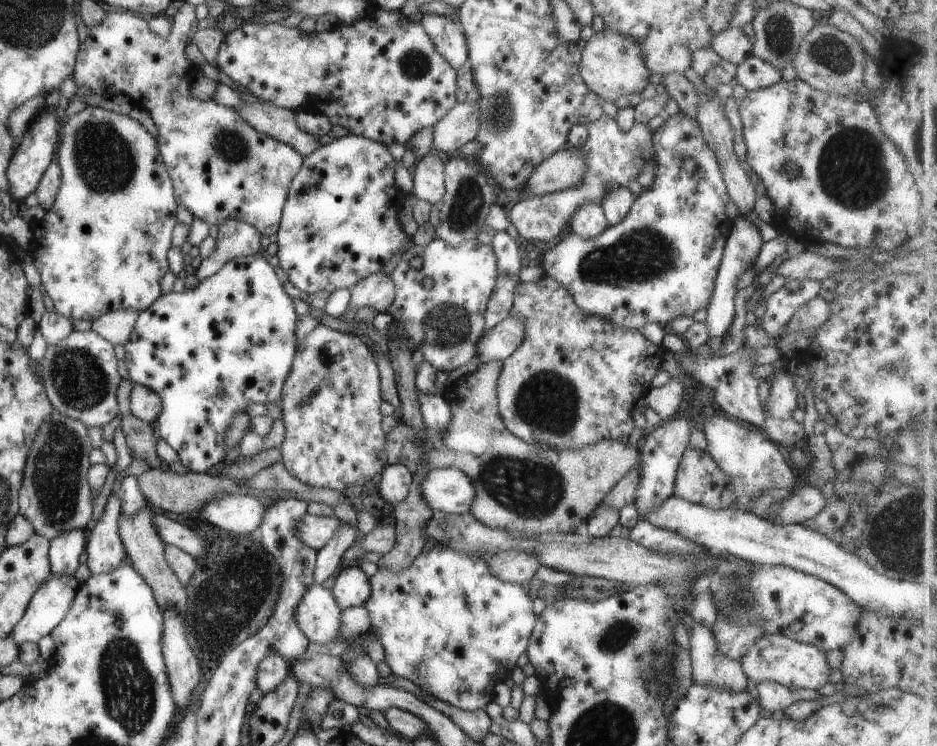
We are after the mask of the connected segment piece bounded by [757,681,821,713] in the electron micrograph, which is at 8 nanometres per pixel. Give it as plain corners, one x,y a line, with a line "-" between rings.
762,681
757,684
760,695
760,705
770,712
786,710
788,706
798,700
818,701
821,697
815,690
786,688
775,682

